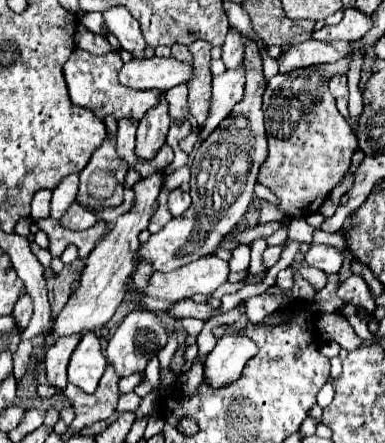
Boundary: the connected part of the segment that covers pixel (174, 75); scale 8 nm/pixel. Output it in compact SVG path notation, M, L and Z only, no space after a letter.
M143 58L129 60L119 72L119 82L133 90L169 90L177 84L193 78L193 66L189 62L169 58Z

